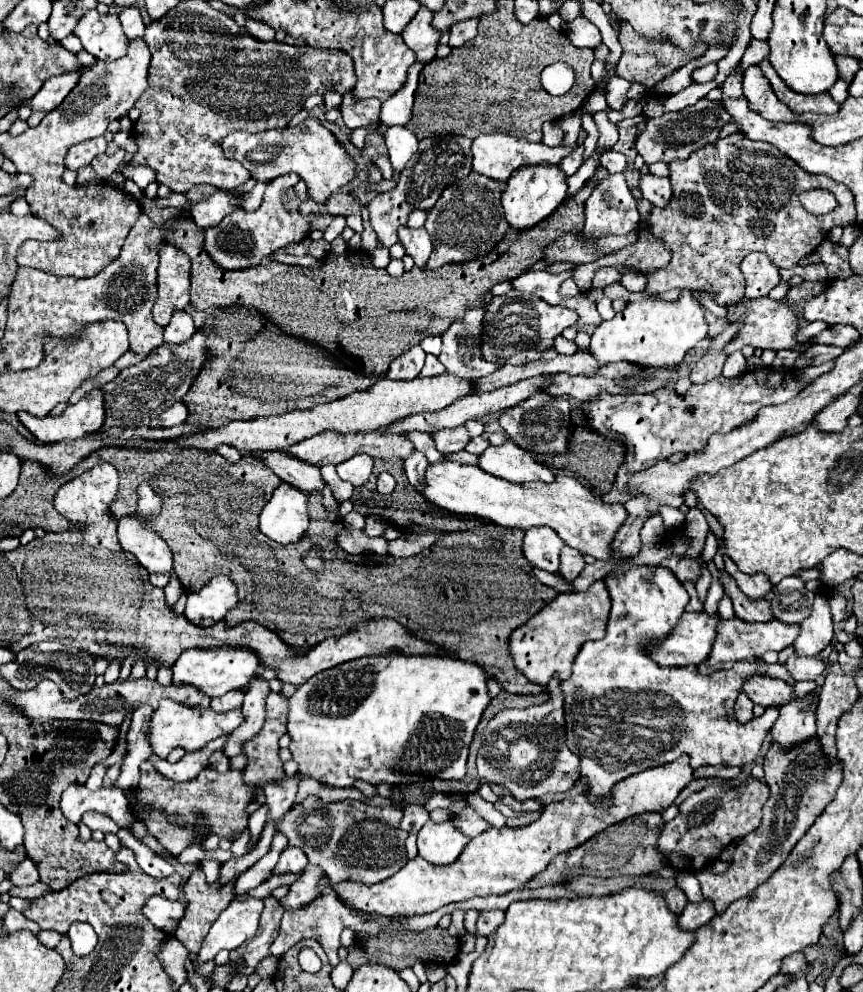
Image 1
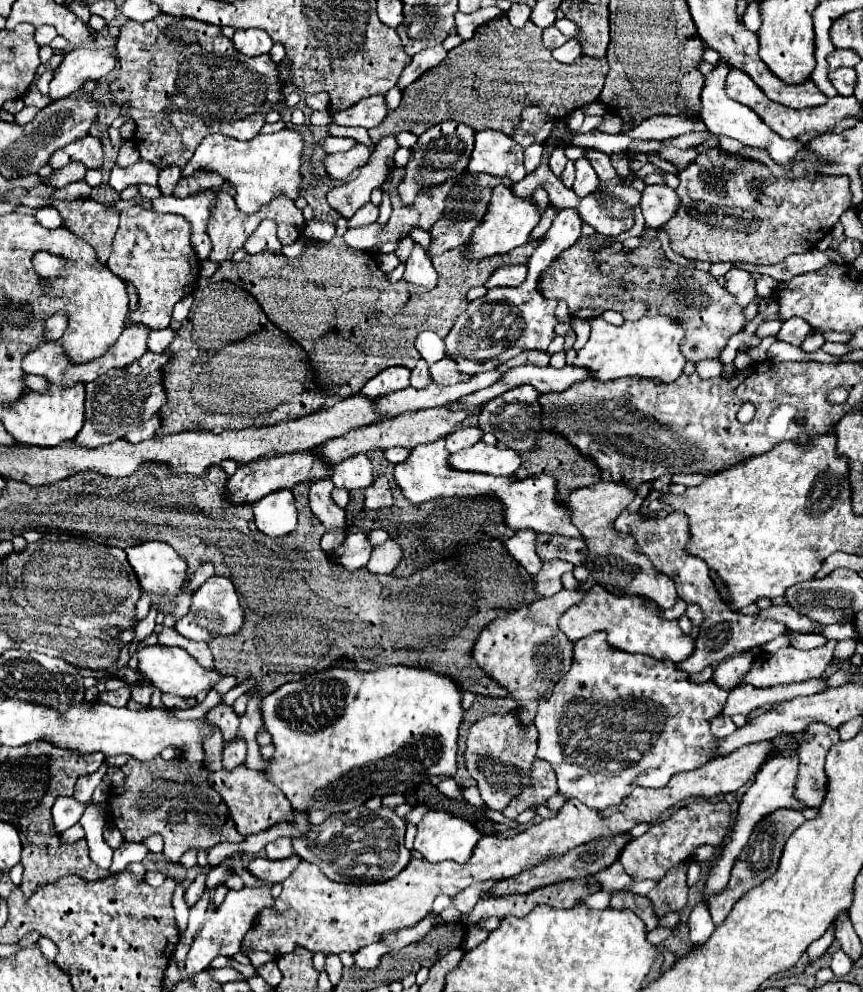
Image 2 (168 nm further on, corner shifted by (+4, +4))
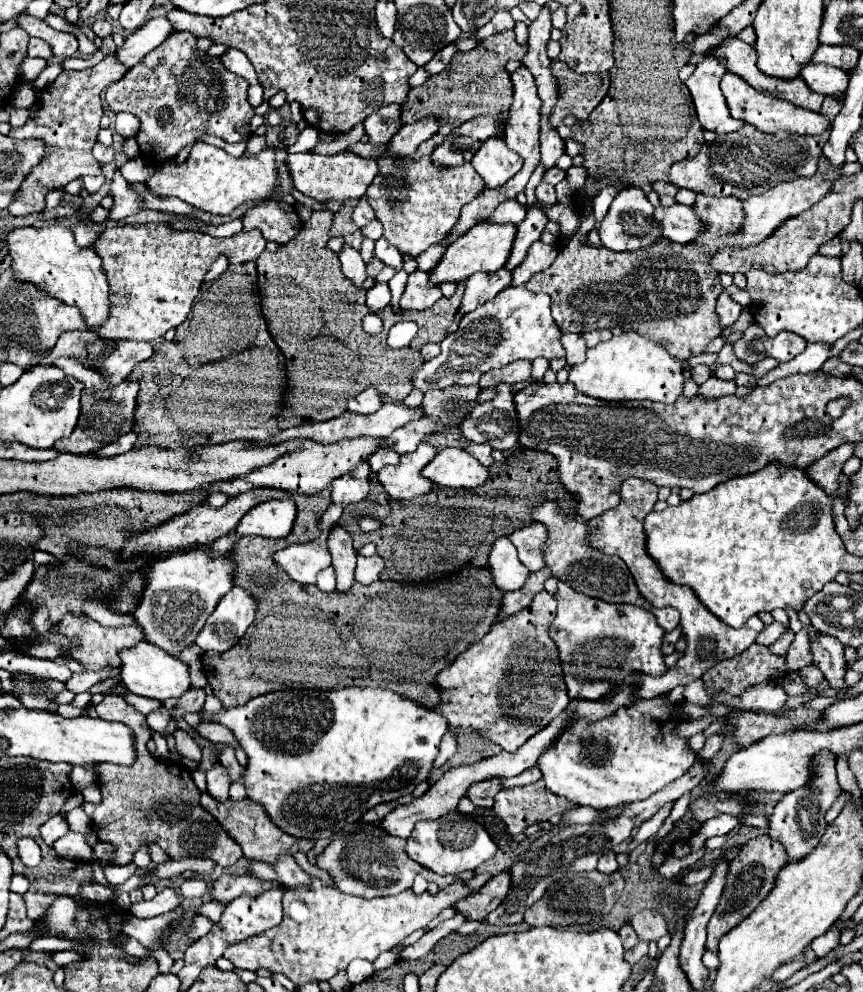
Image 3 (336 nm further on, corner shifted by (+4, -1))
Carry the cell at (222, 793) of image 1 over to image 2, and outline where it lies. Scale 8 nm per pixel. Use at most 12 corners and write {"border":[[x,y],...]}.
{"border":[[186,759],[128,761],[110,791],[126,841],[164,855],[242,843],[210,771]]}

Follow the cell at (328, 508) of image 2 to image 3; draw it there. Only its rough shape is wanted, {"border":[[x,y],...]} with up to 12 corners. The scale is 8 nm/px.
{"border":[[340,526],[330,532],[328,548],[336,590],[354,584],[356,552]]}

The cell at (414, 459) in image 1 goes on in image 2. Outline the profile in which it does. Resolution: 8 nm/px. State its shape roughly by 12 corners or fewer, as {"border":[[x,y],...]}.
{"border":[[406,447],[386,449],[384,457],[398,465],[410,457]]}

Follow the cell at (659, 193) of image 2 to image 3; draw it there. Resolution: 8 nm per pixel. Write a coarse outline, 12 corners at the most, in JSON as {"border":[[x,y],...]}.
{"border":[[684,204],[656,208],[668,240],[694,242],[706,228]]}

